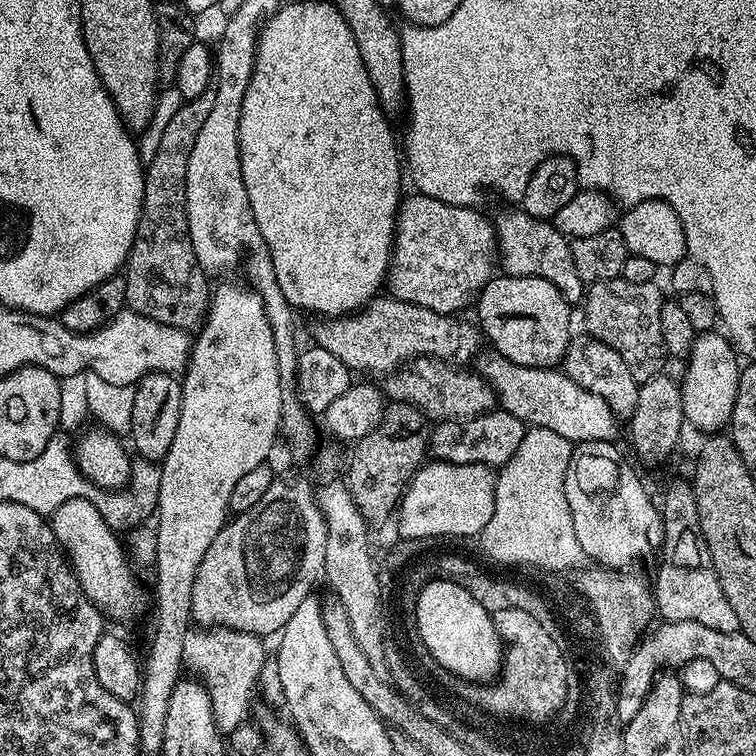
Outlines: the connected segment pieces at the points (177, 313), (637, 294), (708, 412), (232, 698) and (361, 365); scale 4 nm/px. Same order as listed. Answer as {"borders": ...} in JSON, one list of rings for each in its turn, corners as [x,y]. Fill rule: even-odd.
{"borders":[[[[210,86],[198,98],[184,100],[181,108],[169,118],[160,132],[160,141],[152,152],[152,161],[147,161],[144,173],[144,200],[140,203],[140,217],[136,227],[136,237],[132,249],[128,251],[128,259],[122,269],[126,282],[125,305],[131,311],[142,314],[159,324],[192,330],[208,315],[210,299],[209,277],[204,267],[194,254],[194,246],[188,237],[188,211],[184,205],[184,183],[186,170],[190,162],[190,150],[194,150],[194,141],[198,139],[198,130],[202,130],[202,122],[206,122],[214,107],[215,87]]],[[[619,276],[589,285],[582,302],[587,335],[617,350],[639,384],[649,381],[665,369],[663,366],[667,352],[662,342],[661,328],[664,294],[657,286],[655,281],[628,282]]],[[[711,330],[697,335],[692,343],[692,350],[688,353],[688,369],[685,370],[684,380],[680,384],[685,421],[691,427],[693,424],[694,427],[701,428],[701,433],[704,434],[719,433],[723,429],[720,427],[723,424],[725,427],[731,421],[742,367],[735,347],[723,335],[720,337],[715,334]]],[[[197,627],[195,630],[188,631],[184,636],[184,663],[190,669],[193,668],[195,675],[199,677],[202,681],[203,686],[206,691],[208,691],[208,697],[210,698],[210,702],[212,703],[212,713],[214,714],[214,718],[216,719],[216,726],[220,729],[221,733],[230,734],[238,727],[240,724],[245,723],[249,719],[248,716],[248,706],[251,704],[252,700],[252,690],[257,689],[257,684],[259,682],[259,674],[262,670],[263,662],[266,657],[266,650],[264,650],[265,641],[261,639],[261,637],[256,636],[252,632],[243,632],[242,630],[234,630],[233,628],[202,628]]],[[[380,299],[369,300],[355,314],[320,322],[316,328],[315,347],[330,350],[330,354],[353,373],[392,372],[399,364],[407,365],[417,358],[452,362],[455,356],[468,360],[477,355],[475,327],[472,329],[468,324],[459,324],[451,315],[426,310],[404,300]]]]}

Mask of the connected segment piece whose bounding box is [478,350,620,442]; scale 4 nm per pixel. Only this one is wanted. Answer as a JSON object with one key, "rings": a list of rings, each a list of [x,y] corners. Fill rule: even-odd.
{"rings":[[[488,350],[484,357],[481,355],[479,375],[483,376],[484,381],[488,383],[496,398],[499,407],[505,412],[514,414],[514,418],[518,418],[525,426],[534,428],[545,428],[546,430],[554,430],[554,434],[562,434],[562,438],[566,438],[570,442],[579,442],[581,440],[607,440],[615,441],[616,435],[619,434],[618,417],[610,410],[610,406],[606,406],[606,402],[602,402],[602,398],[598,398],[598,394],[590,394],[590,390],[582,390],[582,386],[578,386],[578,382],[574,382],[559,367],[551,368],[531,368],[530,366],[522,366],[516,364],[512,360],[495,350]]]}

